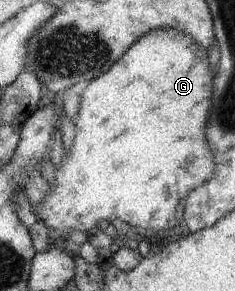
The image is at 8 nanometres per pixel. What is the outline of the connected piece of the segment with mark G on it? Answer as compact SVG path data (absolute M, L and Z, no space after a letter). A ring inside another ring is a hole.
M155 28L144 33L135 40L133 45L127 48L120 57L105 73L99 74L92 79L83 91L80 98L79 115L74 122L76 133L71 153L61 161L61 166L56 169L55 186L50 187L44 203L34 212L37 217L49 228L53 236L68 238L71 231L89 231L98 229L101 226L109 226L110 221L121 219L130 226L136 226L142 231L153 229L153 231L167 231L178 225L175 213L179 201L186 199L189 193L196 188L201 188L208 182L215 172L214 157L205 141L205 129L207 129L207 119L209 119L209 107L211 107L211 95L213 95L213 71L207 63L207 53L205 49L199 49L200 45L195 40L181 30L173 28Z

